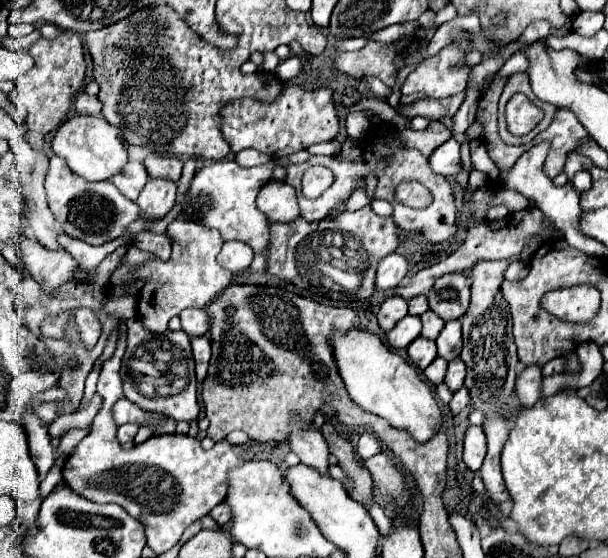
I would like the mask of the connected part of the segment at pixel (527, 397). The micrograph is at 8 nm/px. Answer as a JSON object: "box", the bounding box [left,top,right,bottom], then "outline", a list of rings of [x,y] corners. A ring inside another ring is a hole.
{"box":[516,364,542,408],"outline":[[[538,364],[536,366],[526,366],[524,370],[518,372],[518,376],[516,376],[516,394],[518,394],[520,404],[524,408],[534,406],[534,402],[542,398],[540,382],[542,382],[542,368]]]}

